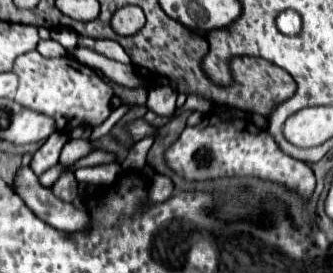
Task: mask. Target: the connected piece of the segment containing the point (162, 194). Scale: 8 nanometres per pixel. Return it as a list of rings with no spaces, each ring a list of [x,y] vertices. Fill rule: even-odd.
[[[156,175],[156,177],[152,179],[150,191],[148,191],[148,201],[150,201],[150,203],[162,203],[162,201],[166,201],[170,195],[172,195],[172,181],[170,181],[168,177]]]

